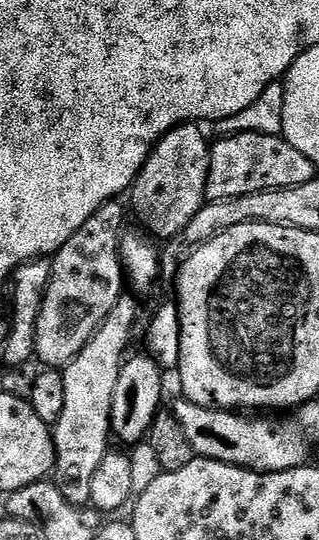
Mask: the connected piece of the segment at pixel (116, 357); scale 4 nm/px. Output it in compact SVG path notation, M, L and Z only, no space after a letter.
M124 296L117 300L113 312L105 316L101 328L81 348L81 352L63 370L65 380L65 408L53 427L55 440L55 468L53 481L61 488L61 496L75 506L90 503L89 487L93 485L93 472L97 464L109 453L107 441L112 441L111 405L113 388L117 388L117 376L128 357L127 345L131 342L131 333L135 330L135 317L139 310L135 302Z

